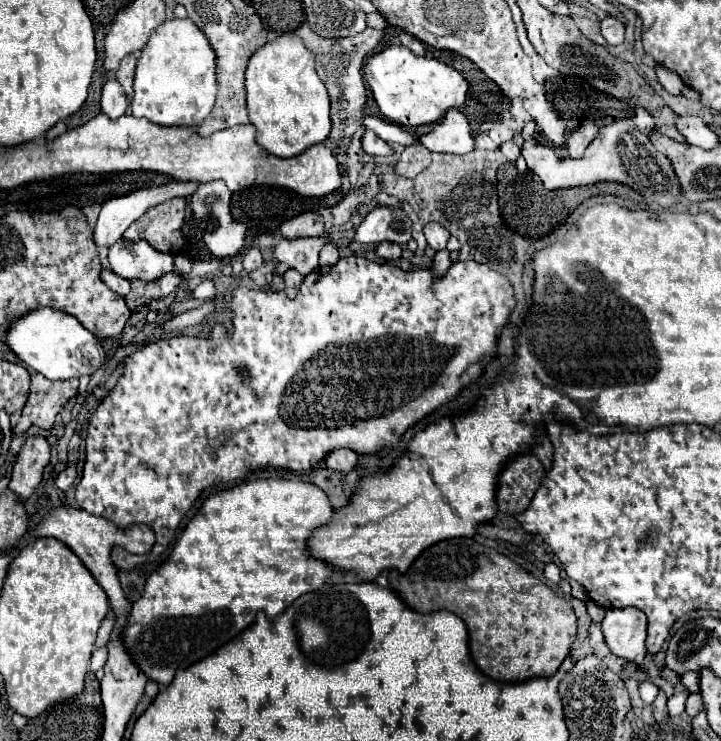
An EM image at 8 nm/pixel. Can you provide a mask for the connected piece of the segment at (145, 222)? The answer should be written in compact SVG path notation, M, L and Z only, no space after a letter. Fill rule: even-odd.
M171 198L149 208L139 220L135 220L123 234L127 242L147 240L155 250L179 252L183 246L183 218L185 218L185 198Z

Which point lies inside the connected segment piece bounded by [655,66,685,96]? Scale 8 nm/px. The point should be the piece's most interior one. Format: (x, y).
(670, 81)

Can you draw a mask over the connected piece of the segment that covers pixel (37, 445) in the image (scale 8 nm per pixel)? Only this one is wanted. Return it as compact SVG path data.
M27 436L17 462L13 466L13 478L9 488L27 500L43 478L43 468L49 464L49 444L45 436Z

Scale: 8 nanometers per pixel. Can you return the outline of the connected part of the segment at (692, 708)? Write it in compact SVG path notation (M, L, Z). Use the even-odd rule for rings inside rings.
M699 692L689 694L689 698L687 698L687 710L685 710L685 712L693 718L693 716L697 716L701 710L705 710L705 708L703 708L703 700L701 700Z

